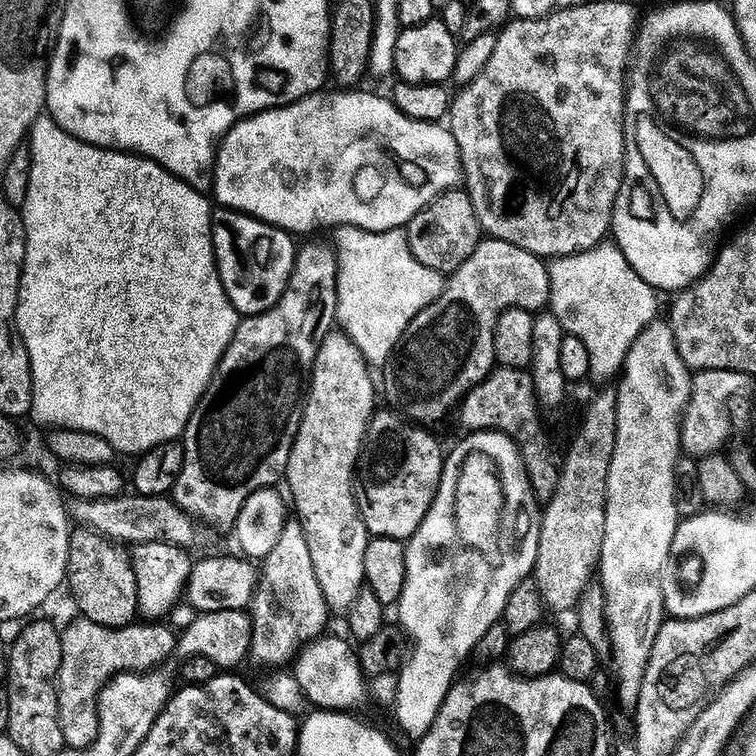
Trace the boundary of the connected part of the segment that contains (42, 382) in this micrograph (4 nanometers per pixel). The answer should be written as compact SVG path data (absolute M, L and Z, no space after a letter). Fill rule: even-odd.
M47 114L41 116L31 128L30 147L33 168L29 196L22 209L28 241L15 322L32 367L31 419L36 419L40 424L49 424L52 430L69 428L86 434L98 434L98 438L102 438L111 451L113 448L131 458L139 458L160 444L179 441L188 428L194 410L200 400L207 396L208 388L216 377L215 367L209 366L200 380L200 344L216 344L220 340L211 361L213 365L220 364L242 319L222 286L220 266L216 262L216 247L212 241L213 201L150 159L110 148L96 148L93 144L76 140L69 132L63 132Z

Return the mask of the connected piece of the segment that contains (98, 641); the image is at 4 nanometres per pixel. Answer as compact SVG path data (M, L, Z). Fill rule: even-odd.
M83 618L63 629L60 690L60 721L64 743L69 749L89 748L100 733L100 692L122 672L155 669L178 648L178 640L160 622L137 622L131 628L107 628Z

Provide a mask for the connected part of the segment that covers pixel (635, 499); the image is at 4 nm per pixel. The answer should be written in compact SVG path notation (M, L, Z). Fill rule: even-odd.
M657 322L640 335L638 342L634 342L618 380L618 442L614 446L614 462L610 462L606 534L602 542L598 578L607 600L605 616L611 651L616 654L616 664L620 667L620 700L627 696L640 696L654 642L666 619L664 571L674 559L672 543L681 521L675 505L675 470L676 462L682 456L680 425L692 393L692 378L693 373L678 354L671 323Z

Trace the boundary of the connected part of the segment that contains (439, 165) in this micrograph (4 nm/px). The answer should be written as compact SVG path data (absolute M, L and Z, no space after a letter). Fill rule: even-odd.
M363 90L328 91L248 116L225 134L214 169L214 200L221 209L245 212L289 234L332 227L394 232L407 229L408 223L441 194L461 187L464 163L451 127L418 122L402 114L387 95L375 96Z

